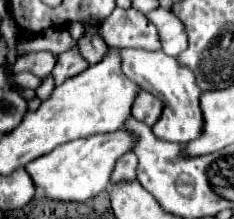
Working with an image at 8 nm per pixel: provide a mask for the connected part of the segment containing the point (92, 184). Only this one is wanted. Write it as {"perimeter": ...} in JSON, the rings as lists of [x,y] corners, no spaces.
{"perimeter":[[[116,130],[112,134],[96,134],[92,138],[68,142],[52,150],[52,154],[44,154],[44,158],[36,158],[36,162],[30,162],[26,166],[26,172],[30,174],[34,186],[38,190],[44,190],[44,196],[48,200],[86,202],[108,186],[116,158],[132,150],[132,142],[134,138],[126,130]]]}

